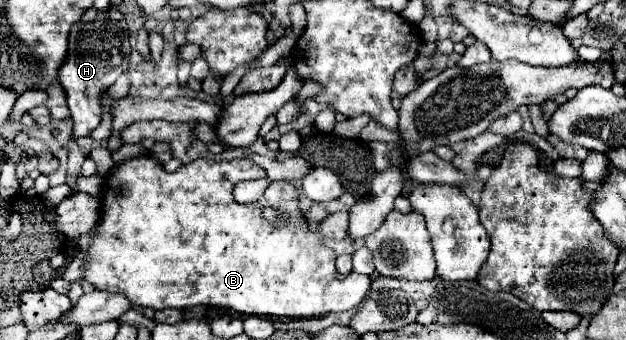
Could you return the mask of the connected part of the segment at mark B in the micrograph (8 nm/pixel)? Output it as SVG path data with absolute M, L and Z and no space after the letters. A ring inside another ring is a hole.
M139 156L121 166L115 166L103 184L103 218L95 228L93 244L85 264L85 280L97 290L121 292L133 306L163 308L193 308L215 306L231 308L247 316L269 318L317 318L329 312L345 312L357 308L367 298L373 278L365 274L339 274L335 270L335 250L327 248L319 234L303 220L299 210L299 192L291 182L271 182L259 200L237 204L233 184L243 180L267 178L265 170L251 158L235 160L193 160L169 174L153 156ZM271 206L279 212L277 222L261 216L261 210Z

